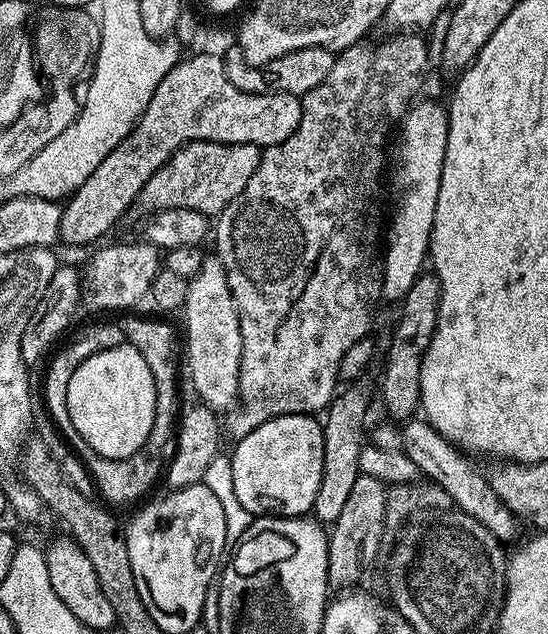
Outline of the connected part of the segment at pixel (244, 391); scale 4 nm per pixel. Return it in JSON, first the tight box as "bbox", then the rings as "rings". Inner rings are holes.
{"bbox":[215,32,429,439],"rings":[[[415,32],[389,37],[393,38],[379,43],[377,47],[368,46],[368,41],[362,40],[357,45],[340,51],[334,57],[331,72],[327,72],[323,84],[319,84],[319,88],[311,88],[311,92],[307,92],[301,98],[299,128],[295,128],[295,132],[287,136],[287,140],[262,149],[259,168],[255,168],[255,176],[247,180],[247,188],[243,188],[243,192],[239,192],[239,196],[235,196],[235,200],[231,200],[231,204],[227,204],[227,208],[223,208],[223,212],[216,215],[215,255],[226,270],[227,284],[230,285],[231,296],[237,306],[239,329],[242,333],[239,405],[228,415],[229,426],[227,422],[228,433],[230,430],[234,439],[255,432],[259,424],[277,417],[278,414],[324,411],[333,401],[335,391],[338,389],[341,361],[347,353],[347,348],[351,348],[351,344],[355,344],[370,333],[369,325],[373,322],[373,309],[377,306],[377,298],[382,297],[382,263],[379,261],[379,247],[383,242],[383,218],[381,222],[381,210],[377,207],[381,202],[381,186],[377,183],[377,177],[380,176],[385,162],[387,166],[385,137],[388,136],[392,126],[394,129],[395,124],[400,123],[409,111],[411,103],[420,95],[417,93],[425,82],[425,69],[429,66],[429,50],[421,39],[424,37]]]}

